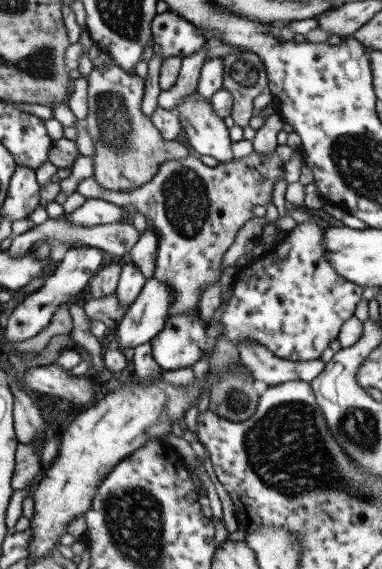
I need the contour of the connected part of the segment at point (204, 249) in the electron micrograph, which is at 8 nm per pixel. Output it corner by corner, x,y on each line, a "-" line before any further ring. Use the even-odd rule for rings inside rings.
253,150
246,157
231,159
224,163
218,162
214,167
206,166
190,154
179,160
166,160
149,182
129,193
101,189
91,176
79,182
75,190
85,199
105,200
119,207
131,206
145,218
147,228
153,229
157,236
157,253
152,277
164,282
172,292
169,316
197,313
197,302
202,288
220,278
221,257
231,246
243,224
255,219
251,212
253,206
265,206
271,202
273,185
284,176
283,163
274,150
272,152

